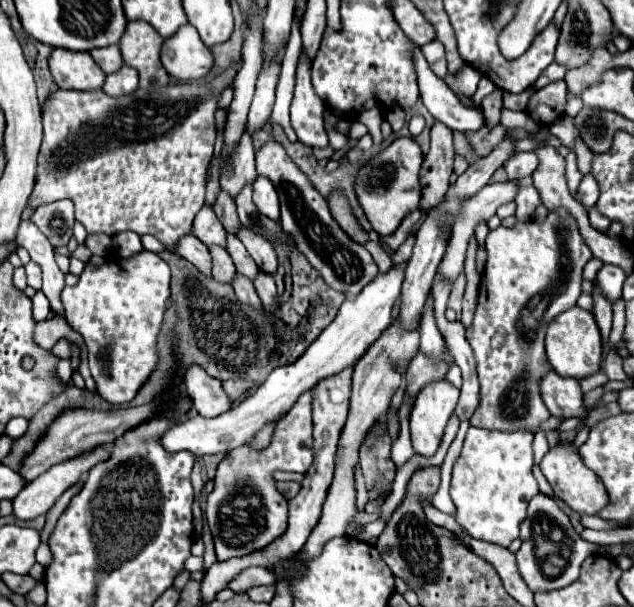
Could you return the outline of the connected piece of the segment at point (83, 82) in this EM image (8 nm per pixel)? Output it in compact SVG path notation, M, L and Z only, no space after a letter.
M53 48L49 56L49 70L63 90L95 90L105 82L105 72L95 64L89 52L69 52Z

